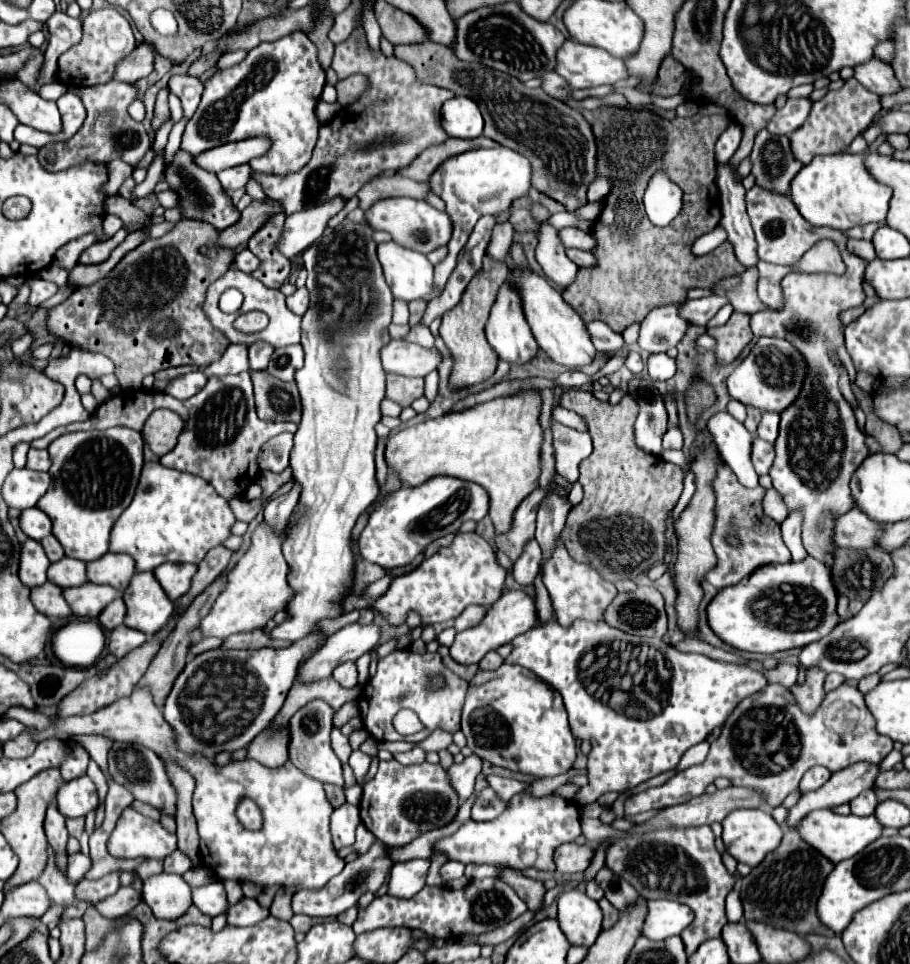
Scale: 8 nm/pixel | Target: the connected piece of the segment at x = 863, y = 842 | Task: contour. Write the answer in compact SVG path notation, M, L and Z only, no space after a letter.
M820 809L820 811L808 813L808 817L804 817L804 821L800 821L798 833L800 833L800 837L804 837L804 841L808 841L808 845L816 847L820 853L824 853L824 857L828 857L836 865L842 859L850 859L852 855L860 853L866 845L876 841L882 833L882 825L876 821L874 815L870 815L870 817L858 817L852 813L838 815L830 809Z

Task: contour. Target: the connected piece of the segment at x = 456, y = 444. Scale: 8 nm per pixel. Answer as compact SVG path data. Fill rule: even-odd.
M524 389L516 391L512 395L504 395L486 403L480 403L472 409L442 415L424 423L418 423L414 427L398 431L394 437L388 437L386 443L386 461L388 467L396 469L406 485L422 485L430 477L436 475L450 475L466 481L474 481L482 485L490 495L490 519L494 523L496 535L506 533L512 529L512 513L516 511L516 505L524 497L528 497L540 477L540 453L542 453L542 427L540 427L540 409L542 409L542 397L538 389Z

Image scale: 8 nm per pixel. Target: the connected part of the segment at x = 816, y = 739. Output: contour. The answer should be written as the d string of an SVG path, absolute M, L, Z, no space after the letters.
M770 683L764 691L744 699L734 709L734 713L724 723L720 737L712 743L708 757L700 765L692 765L692 767L680 771L678 775L674 775L672 779L668 779L660 787L652 787L652 789L646 789L642 793L628 797L624 809L626 809L626 815L636 815L636 813L658 809L658 807L670 807L670 805L686 803L692 797L702 795L706 791L706 787L710 783L714 783L714 779L718 779L718 777L726 777L732 781L732 785L738 785L738 787L752 787L752 789L764 791L768 797L768 805L776 807L784 801L784 797L788 793L798 789L802 775L810 767L822 765L822 767L828 767L830 773L836 773L836 771L846 769L848 765L858 763L858 761L880 763L892 749L894 749L894 741L890 737L874 733L872 715L864 703L864 695L854 685L840 685L838 689L826 693L824 703L814 713L814 717L806 717L802 711L798 711L796 701L786 687Z

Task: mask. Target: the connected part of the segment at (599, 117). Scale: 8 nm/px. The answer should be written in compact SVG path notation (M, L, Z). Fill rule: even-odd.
M602 107L594 111L582 111L582 115L592 125L596 143L598 143L598 175L610 177L614 181L614 187L608 193L608 201L602 215L594 221L592 235L598 241L598 247L594 251L598 259L598 267L594 269L580 269L576 275L576 281L564 289L562 297L564 301L586 321L604 321L608 327L616 333L622 333L628 325L644 321L644 317L650 313L650 309L670 303L684 303L686 293L690 289L702 287L712 289L714 283L720 279L732 277L736 273L744 271L744 265L736 261L734 249L730 243L722 245L722 249L716 249L712 255L696 257L692 255L692 243L712 231L718 225L718 187L714 183L716 179L716 161L714 161L714 143L720 137L720 133L730 125L730 119L720 117L690 117L682 119L676 117L674 121L664 121L654 113L648 111L628 111L628 109L616 109L616 107ZM666 169L670 179L682 187L684 193L684 207L680 215L676 217L674 225L668 227L656 227L648 221L642 205L642 195L648 185L648 179L654 171Z

